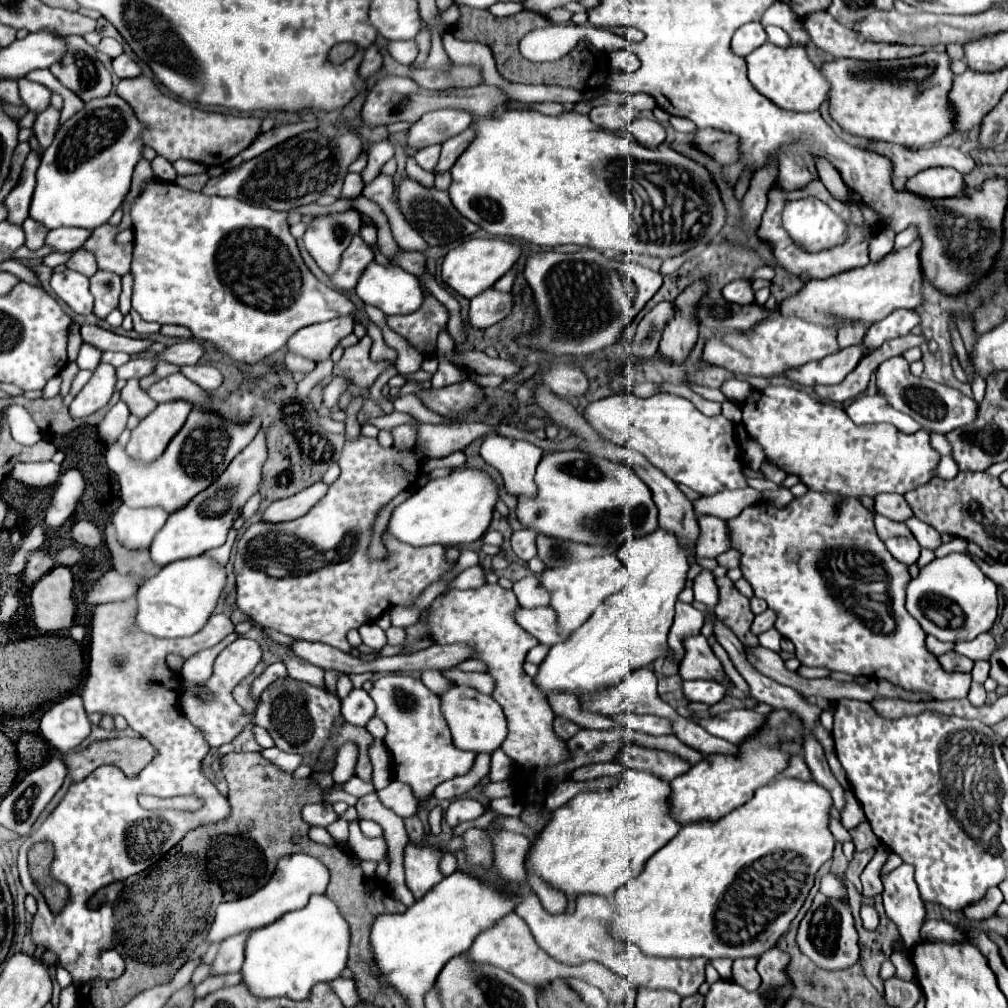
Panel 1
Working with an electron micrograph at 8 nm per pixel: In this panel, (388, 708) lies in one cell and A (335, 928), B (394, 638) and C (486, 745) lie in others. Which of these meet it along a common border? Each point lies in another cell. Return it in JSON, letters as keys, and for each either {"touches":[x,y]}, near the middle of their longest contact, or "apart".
{"A":"apart","B":"apart","C":{"touches":[450,731]}}

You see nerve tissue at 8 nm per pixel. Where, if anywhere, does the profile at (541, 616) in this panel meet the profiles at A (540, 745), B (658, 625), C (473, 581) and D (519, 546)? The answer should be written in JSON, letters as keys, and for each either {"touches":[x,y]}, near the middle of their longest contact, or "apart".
{"A":{"touches":[522,627]},"B":{"touches":[556,643]},"C":"apart","D":"apart"}

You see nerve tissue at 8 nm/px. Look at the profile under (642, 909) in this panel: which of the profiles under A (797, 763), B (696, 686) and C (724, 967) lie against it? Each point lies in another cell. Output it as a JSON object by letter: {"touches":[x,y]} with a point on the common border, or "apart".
{"A":{"touches":[796,778]},"B":"apart","C":{"touches":[722,956]}}

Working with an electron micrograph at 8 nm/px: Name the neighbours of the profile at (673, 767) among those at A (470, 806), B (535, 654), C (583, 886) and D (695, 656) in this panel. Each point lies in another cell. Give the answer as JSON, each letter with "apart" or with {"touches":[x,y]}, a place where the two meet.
{"A":"apart","B":"apart","C":{"touches":[648,771]},"D":"apart"}

